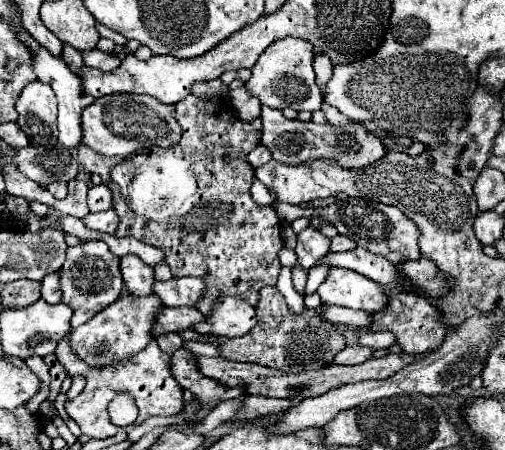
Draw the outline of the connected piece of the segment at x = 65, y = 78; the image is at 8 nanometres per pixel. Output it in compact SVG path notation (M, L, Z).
M22 29L22 31L20 31L20 39L22 39L26 45L30 45L32 51L34 51L34 71L36 71L38 79L40 79L42 83L50 83L52 89L54 89L54 93L56 93L56 99L58 99L58 143L60 143L62 147L78 147L78 143L82 141L82 121L80 121L80 117L82 117L84 107L88 107L88 105L94 101L94 97L90 97L88 93L84 93L82 81L68 69L68 65L66 65L62 59L50 55L44 47L40 47L40 45L30 37L28 31Z

